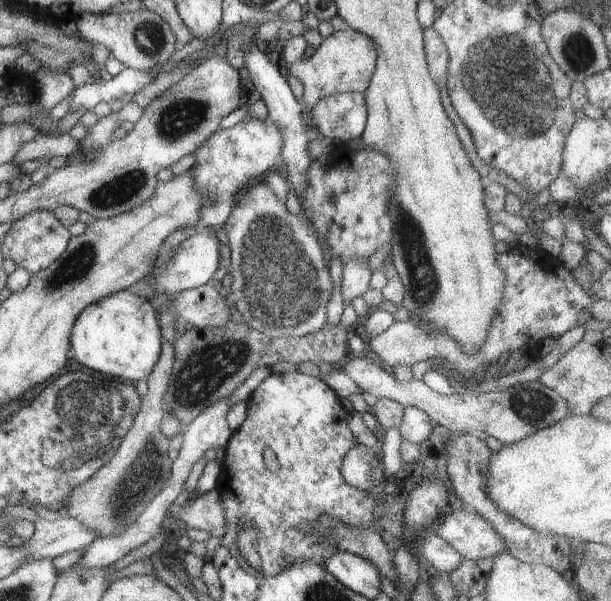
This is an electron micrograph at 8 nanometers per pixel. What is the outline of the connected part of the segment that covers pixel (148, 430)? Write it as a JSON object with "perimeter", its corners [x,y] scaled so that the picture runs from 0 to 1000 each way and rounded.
{"perimeter":[[[268,561],[264,569],[262,594],[241,627],[242,651],[231,664],[229,684],[219,694],[219,704],[203,724],[187,760],[159,780],[147,797],[121,812],[110,827],[105,854],[137,870],[137,877],[154,880],[164,897],[187,894],[196,890],[200,882],[213,880],[213,874],[223,870],[242,837],[272,810],[278,797],[283,769],[275,757],[278,732],[268,727],[262,707],[270,689],[265,674],[268,651],[280,627],[286,584],[285,574]]]}

